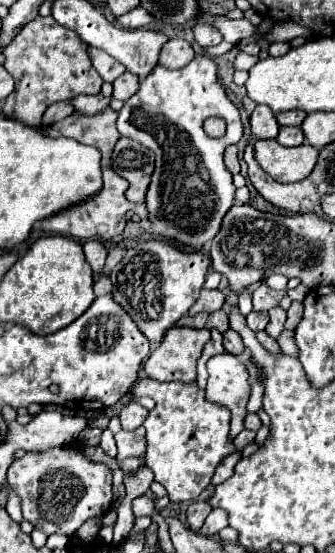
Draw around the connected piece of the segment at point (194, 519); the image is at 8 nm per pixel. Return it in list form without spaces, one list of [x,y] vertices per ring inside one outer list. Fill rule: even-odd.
[[[194,501],[188,509],[186,509],[186,523],[192,531],[200,531],[204,519],[208,517],[208,513],[212,511],[212,507],[208,507],[206,501]]]

